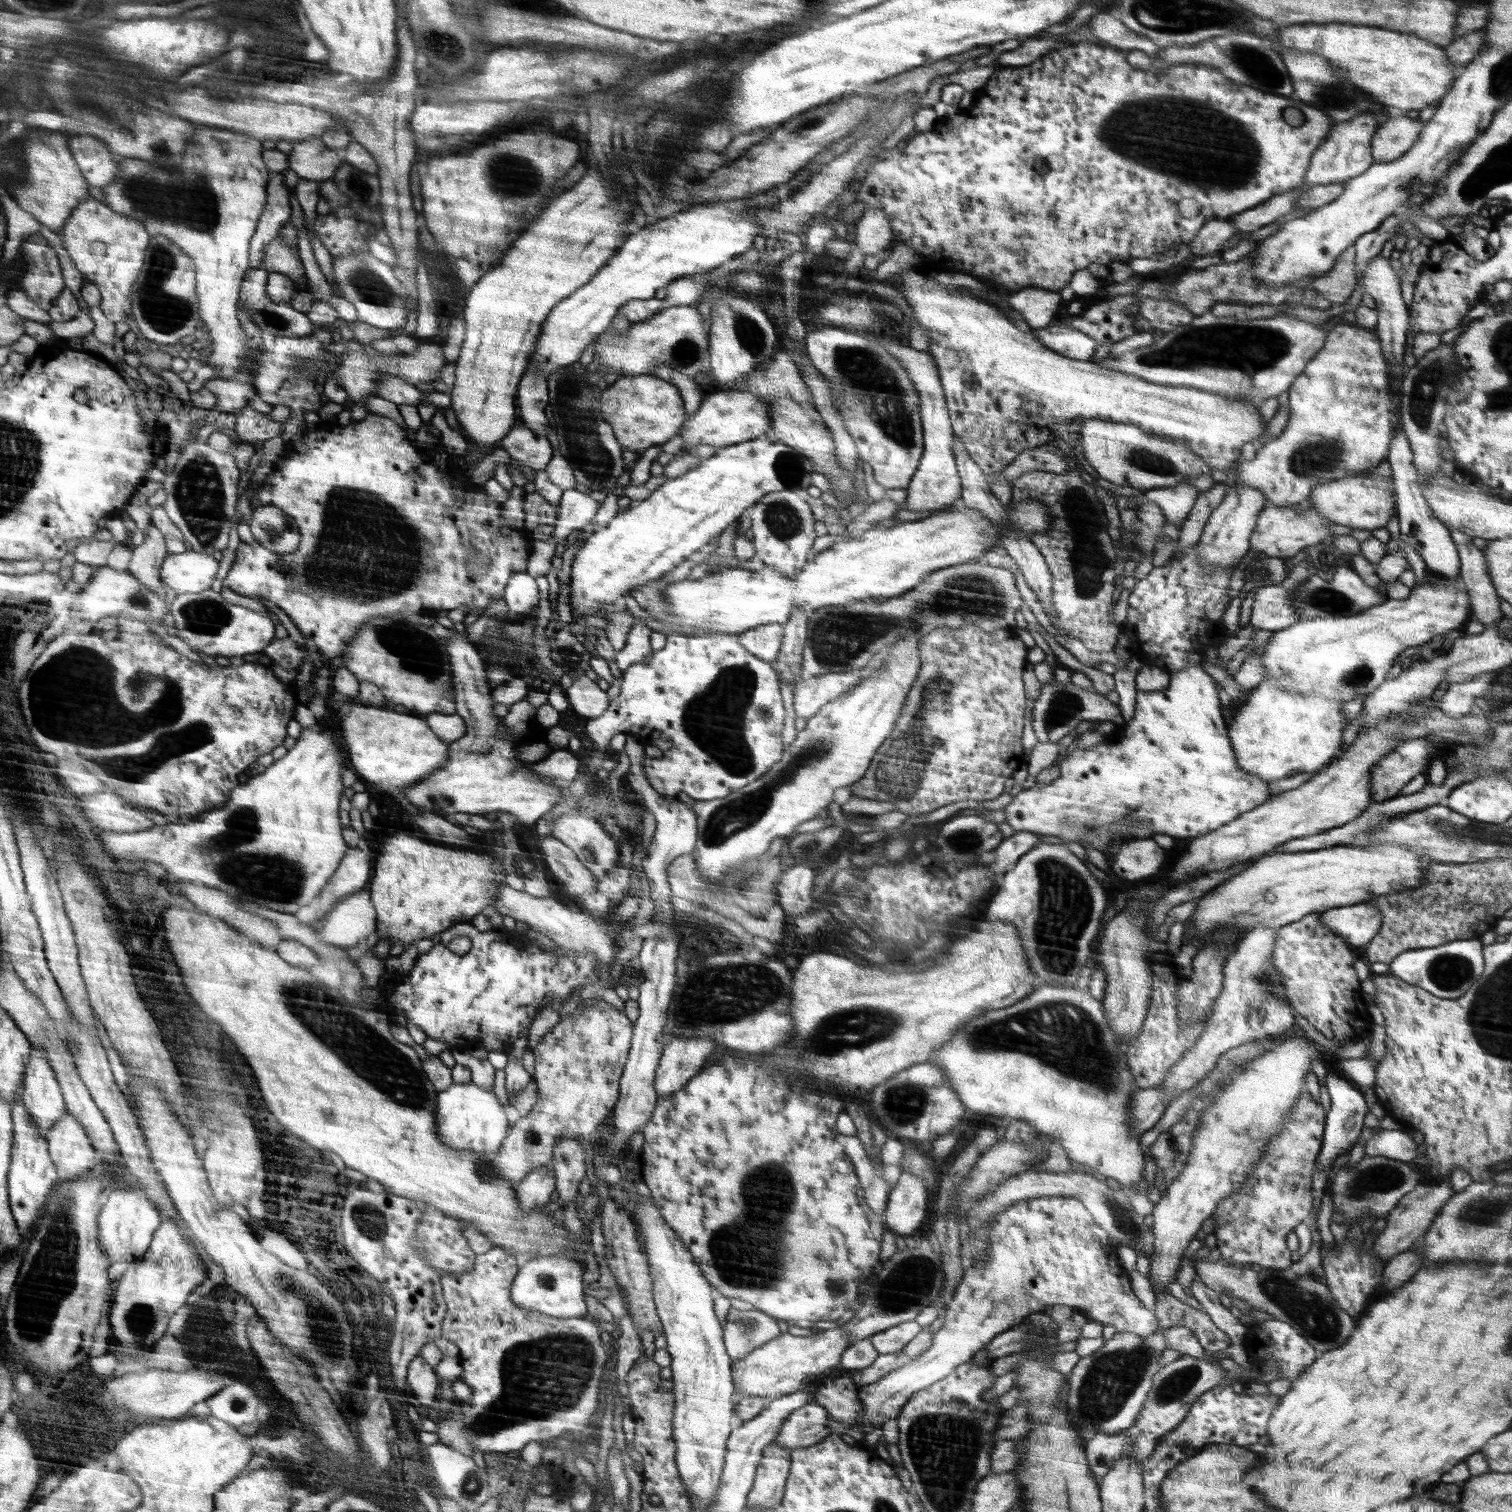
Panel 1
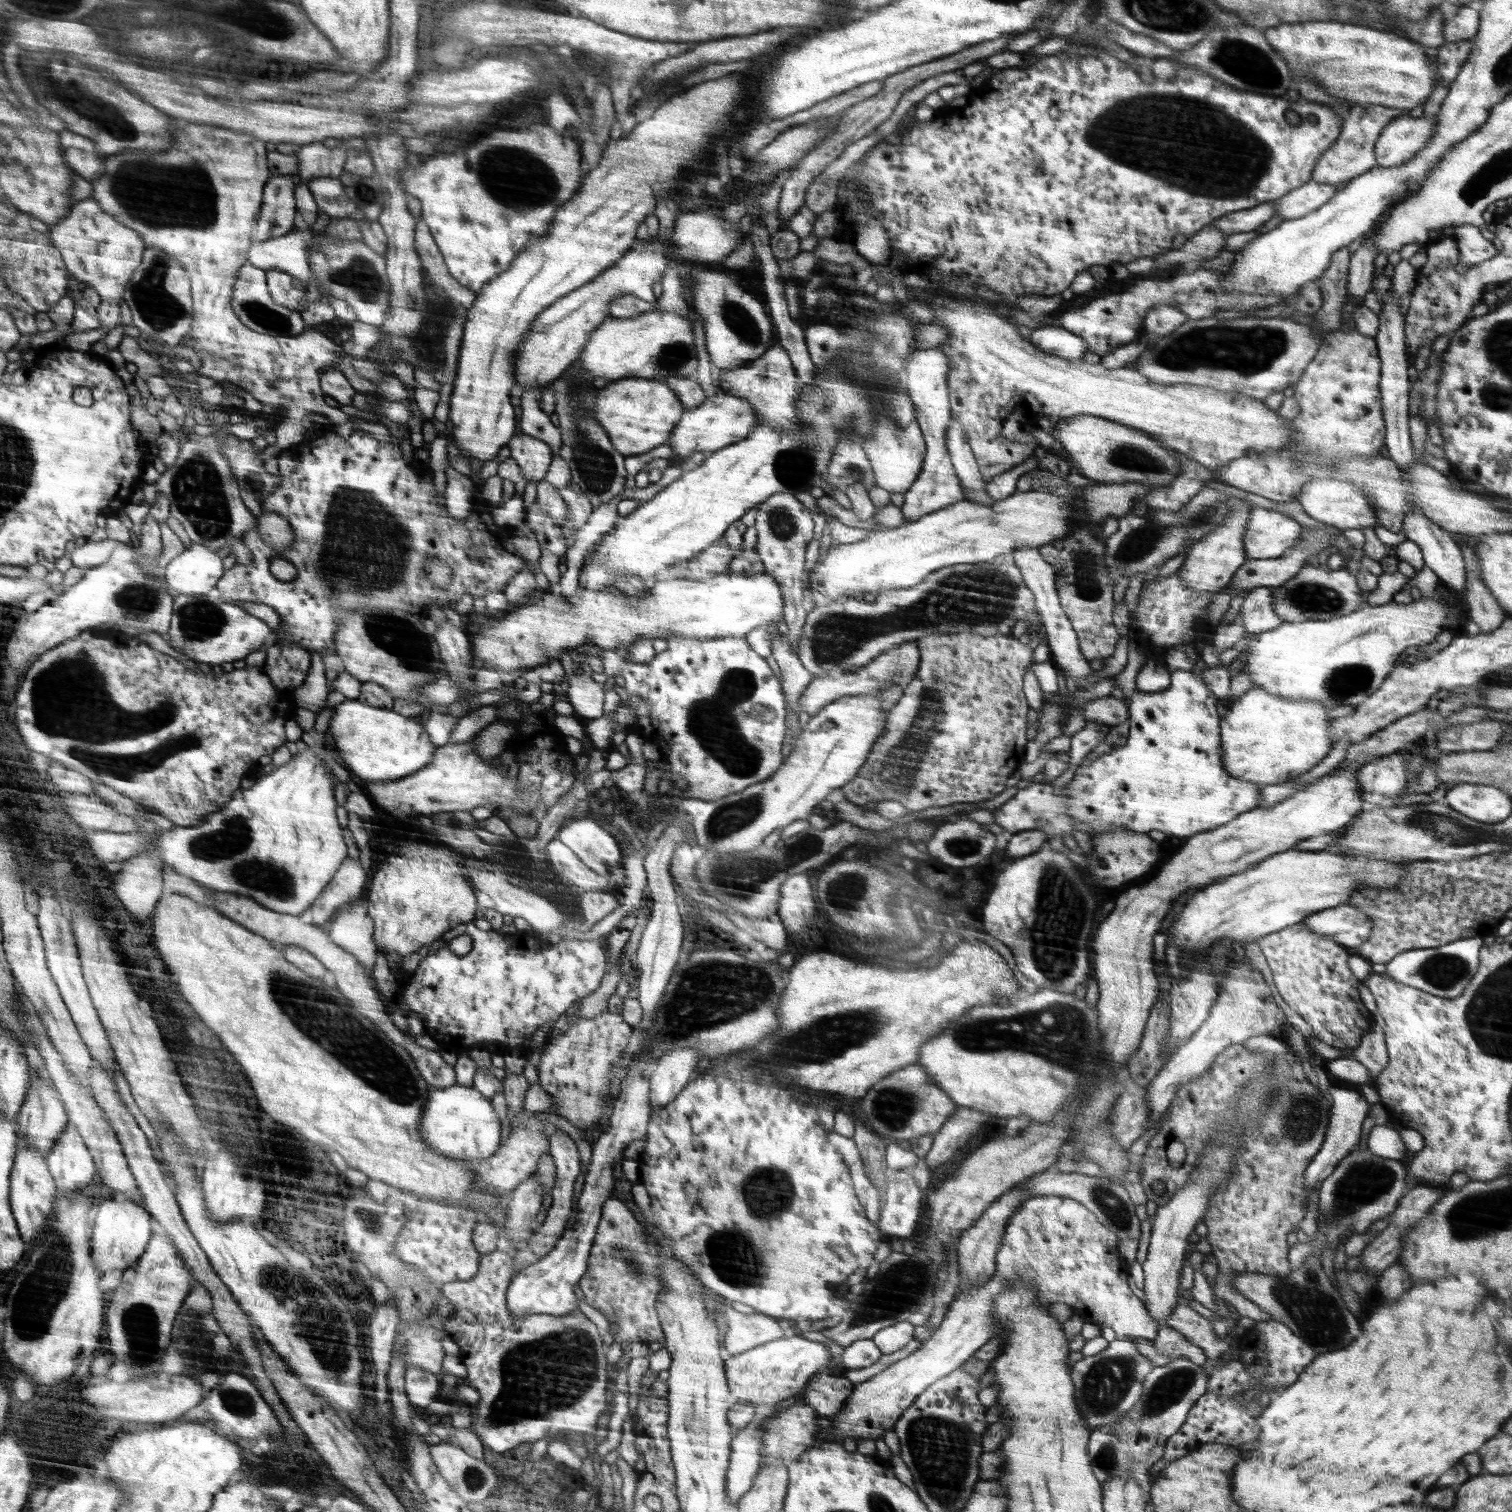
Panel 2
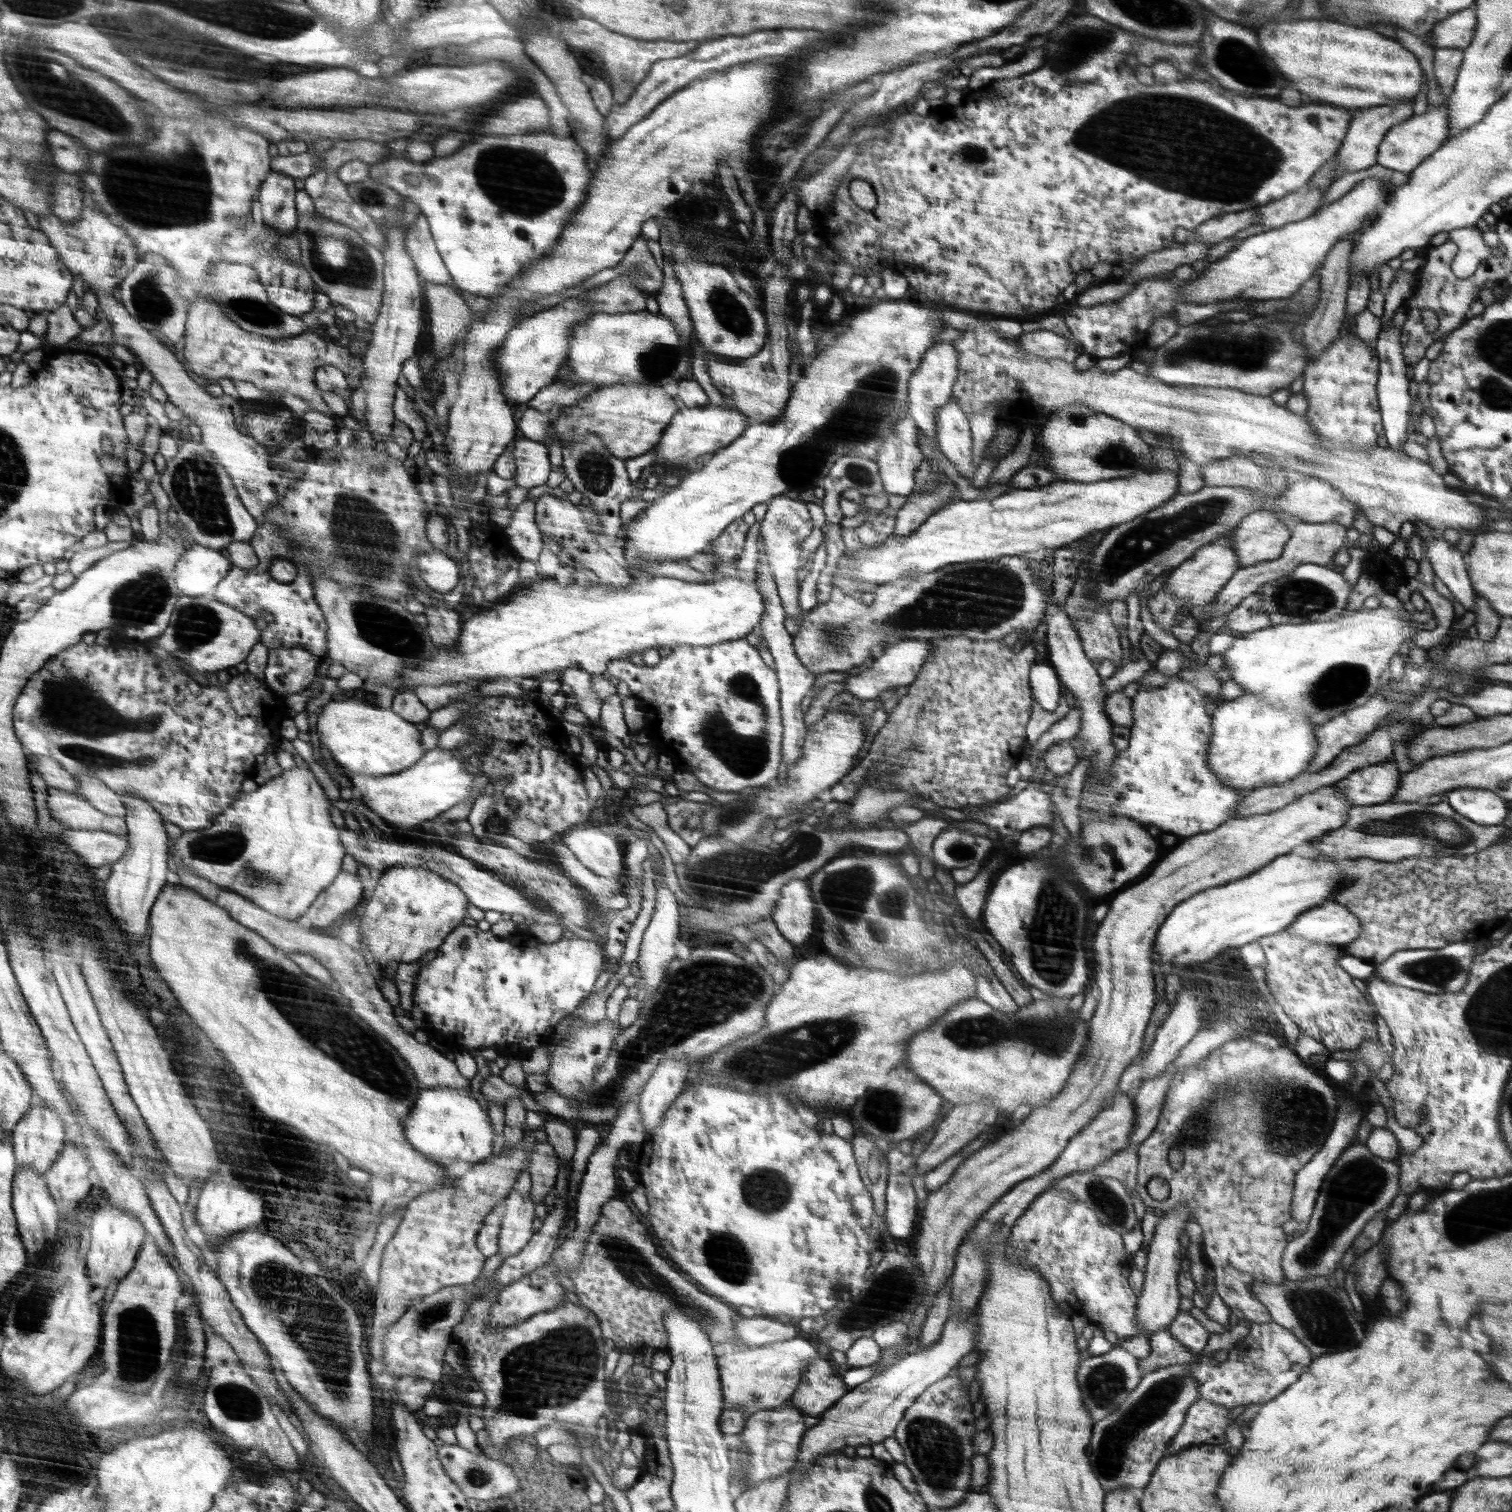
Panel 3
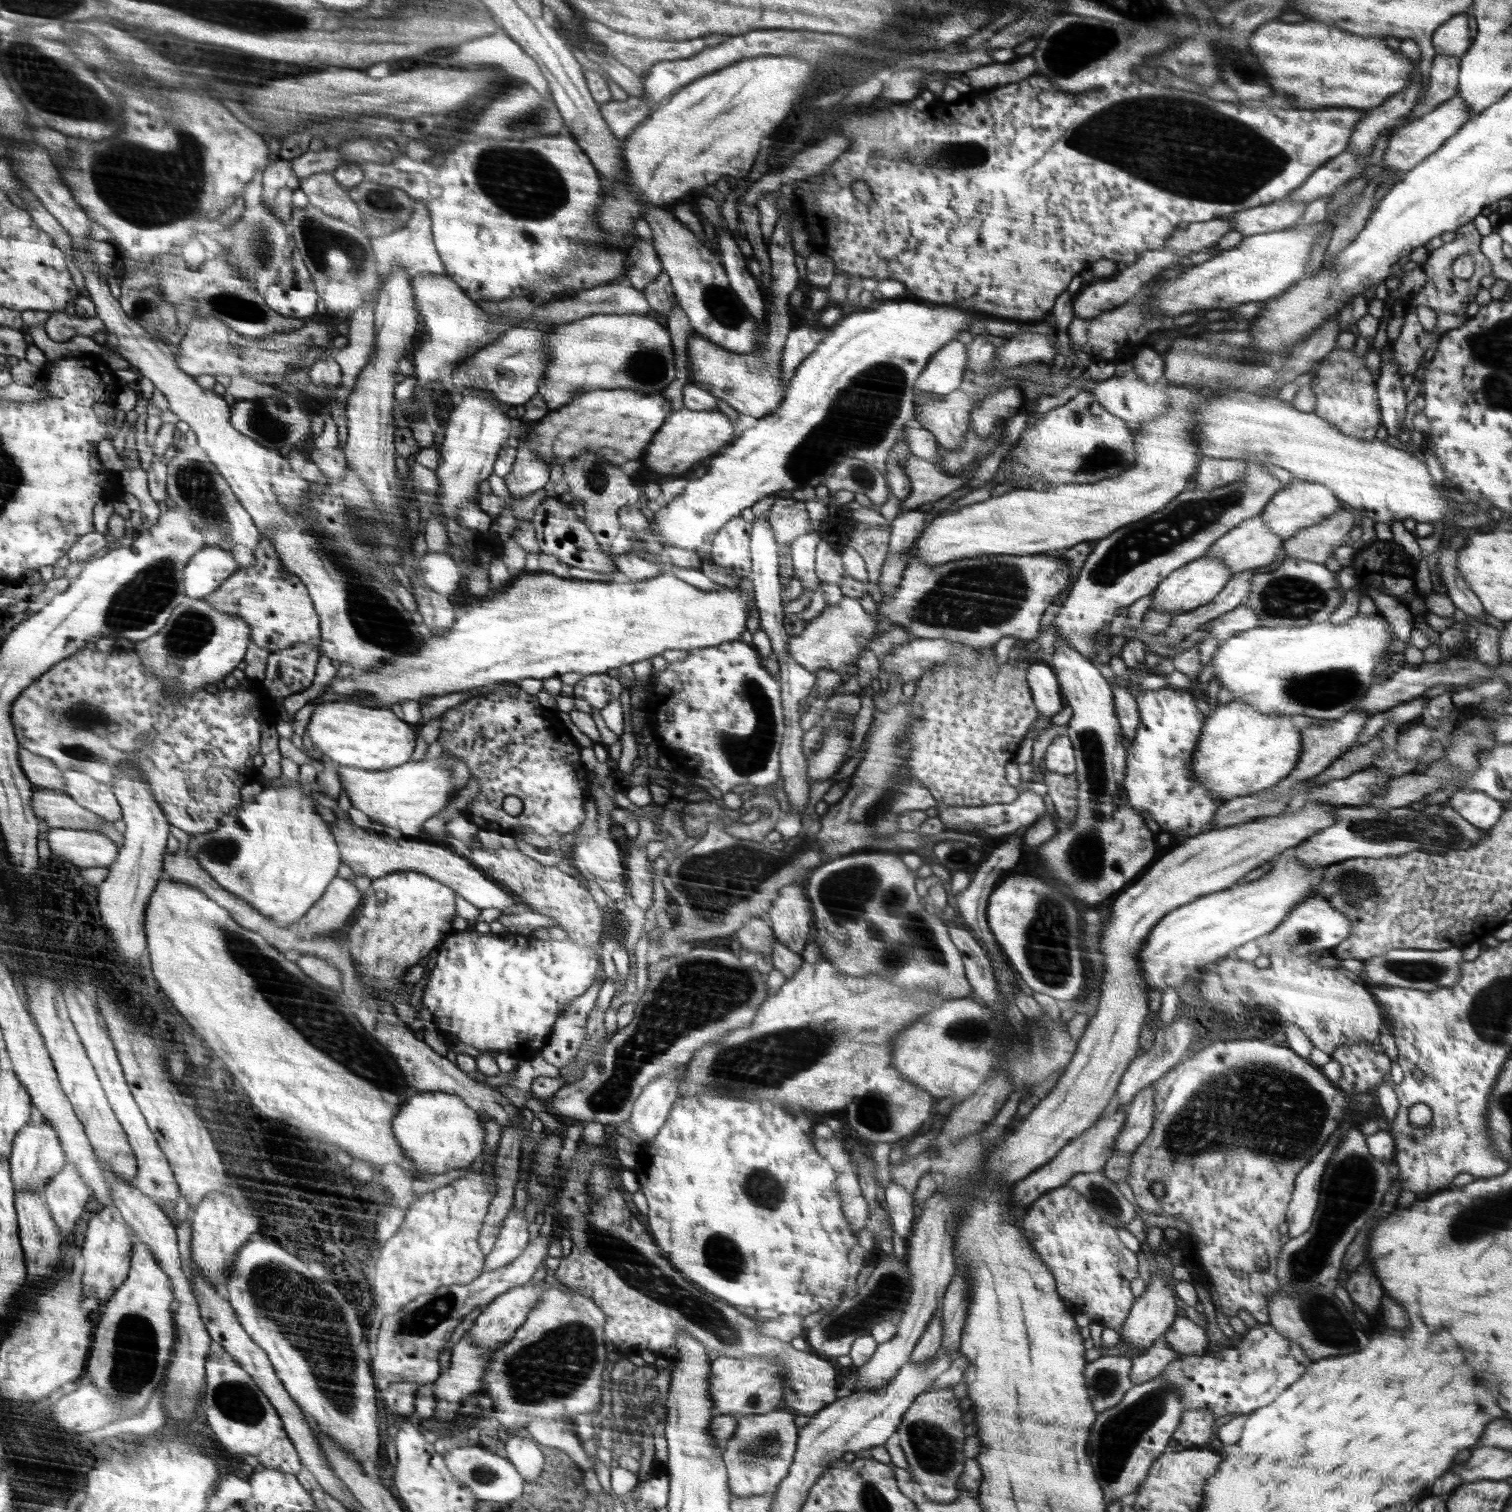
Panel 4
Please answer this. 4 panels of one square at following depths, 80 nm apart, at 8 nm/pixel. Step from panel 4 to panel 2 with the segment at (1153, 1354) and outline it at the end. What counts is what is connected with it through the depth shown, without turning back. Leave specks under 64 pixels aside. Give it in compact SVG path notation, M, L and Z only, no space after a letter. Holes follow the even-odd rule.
M1160 1327L1152 1339L1158 1354L1174 1359L1187 1358L1194 1364L1204 1365L1208 1362L1205 1350L1185 1339L1183 1334L1170 1327Z

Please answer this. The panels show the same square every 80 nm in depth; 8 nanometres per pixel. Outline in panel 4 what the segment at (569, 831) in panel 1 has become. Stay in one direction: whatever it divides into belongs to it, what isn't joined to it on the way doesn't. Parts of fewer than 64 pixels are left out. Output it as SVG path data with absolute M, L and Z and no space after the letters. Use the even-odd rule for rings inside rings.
M597 834L584 837L582 840L575 839L575 841L576 845L573 845L573 850L578 854L577 861L582 868L589 871L589 874L604 880L623 881L623 875L627 873L625 859L620 856L618 845L612 837Z

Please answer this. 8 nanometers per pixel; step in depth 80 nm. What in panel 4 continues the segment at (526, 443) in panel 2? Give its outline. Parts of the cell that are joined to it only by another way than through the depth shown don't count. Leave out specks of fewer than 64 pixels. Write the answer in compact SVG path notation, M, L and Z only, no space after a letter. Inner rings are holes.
M521 440L516 450L512 472L503 478L510 496L523 499L544 489L549 477L549 465L538 457L538 453L532 451L532 447L528 447Z

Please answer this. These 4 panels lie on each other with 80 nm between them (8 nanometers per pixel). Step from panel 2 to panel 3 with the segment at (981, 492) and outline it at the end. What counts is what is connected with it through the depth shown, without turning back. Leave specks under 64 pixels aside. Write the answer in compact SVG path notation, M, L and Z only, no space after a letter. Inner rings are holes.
M954 398L938 410L938 448L966 480L972 480L973 439L969 422Z

